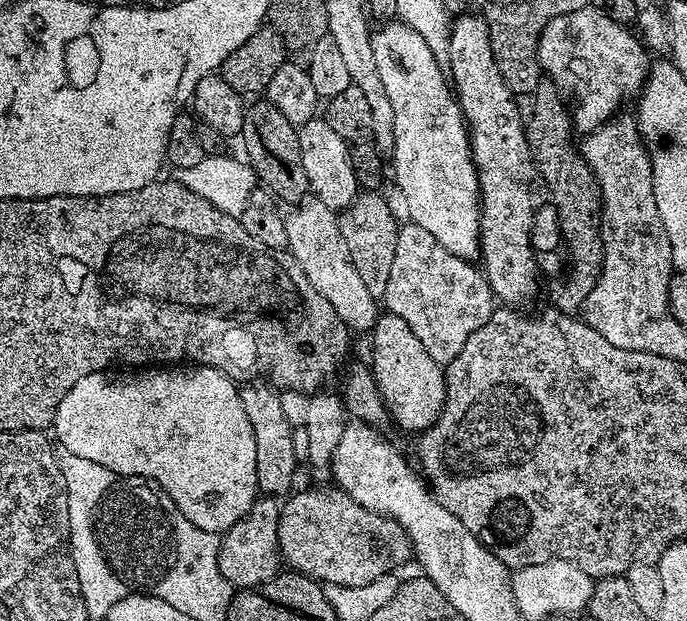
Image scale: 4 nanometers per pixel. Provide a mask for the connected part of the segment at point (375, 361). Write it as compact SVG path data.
M385 311L377 315L376 325L370 330L372 336L372 364L370 371L384 399L384 406L389 417L396 419L400 428L419 434L425 432L440 413L444 411L446 386L444 368L426 354L426 346L418 342L418 334L406 326L398 314Z

